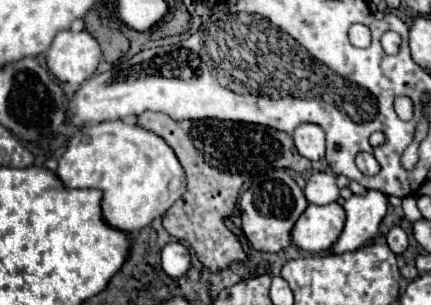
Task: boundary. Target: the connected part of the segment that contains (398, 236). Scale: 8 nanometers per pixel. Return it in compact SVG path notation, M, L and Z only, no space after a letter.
M392 227L390 233L386 235L386 239L388 239L388 247L396 255L400 255L400 253L404 253L408 249L408 235L406 235L406 231L402 227Z

